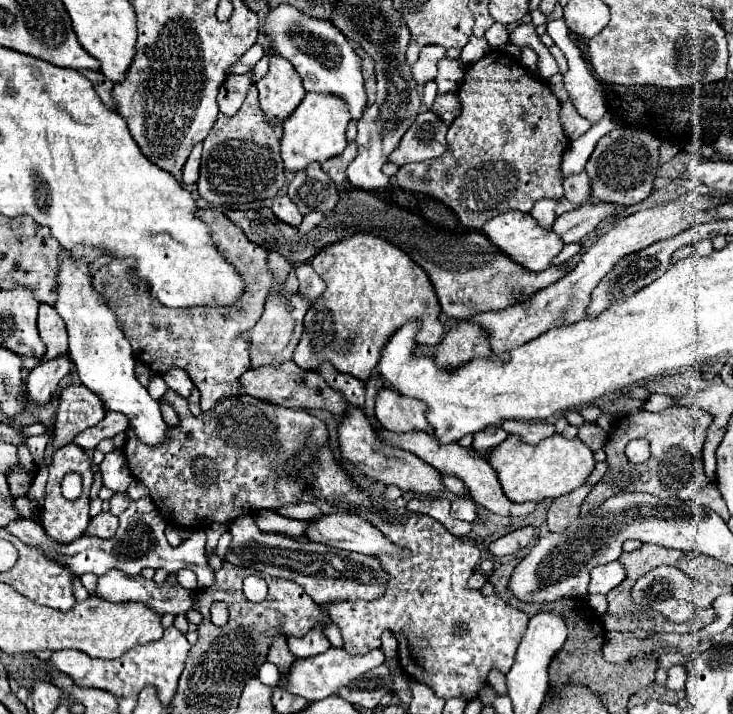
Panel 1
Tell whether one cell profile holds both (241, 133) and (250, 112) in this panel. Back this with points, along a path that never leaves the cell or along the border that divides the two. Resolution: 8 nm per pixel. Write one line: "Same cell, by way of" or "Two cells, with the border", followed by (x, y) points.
Same cell, by way of (246, 122)

